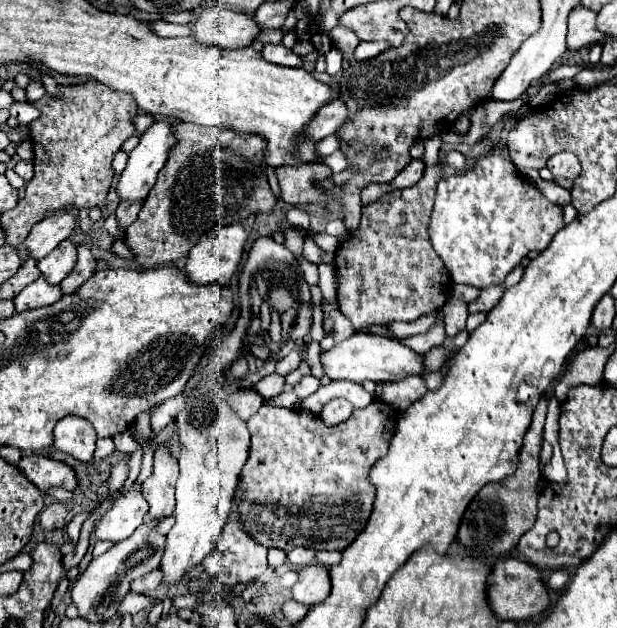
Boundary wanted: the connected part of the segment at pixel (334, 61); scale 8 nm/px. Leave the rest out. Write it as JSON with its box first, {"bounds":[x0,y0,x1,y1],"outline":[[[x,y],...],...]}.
{"bounds":[325,45,343,75],"outline":[[[333,45],[331,51],[325,55],[325,59],[327,59],[327,73],[329,75],[339,75],[341,73],[341,61],[343,61],[341,51]]]}

